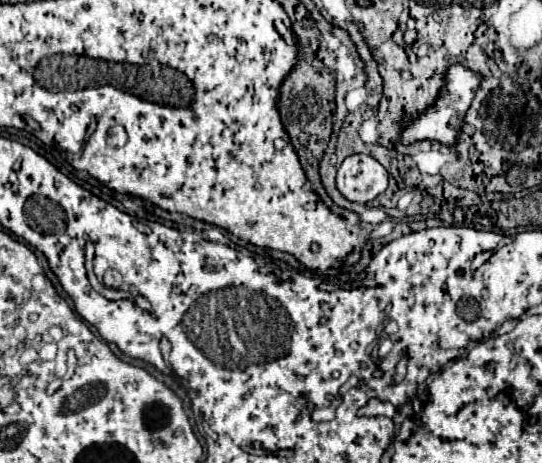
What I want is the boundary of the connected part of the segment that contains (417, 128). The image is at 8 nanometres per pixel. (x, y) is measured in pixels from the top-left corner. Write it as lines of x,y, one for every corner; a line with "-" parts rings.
451,64
451,68
445,70
443,74
445,84
437,92
437,100
427,106
421,114
405,114
399,124
401,124
401,144
415,144
415,142
439,142
443,146
455,146
457,138
461,136
461,126
465,124
465,114
473,104
473,98
483,82
483,74
471,70
465,64

